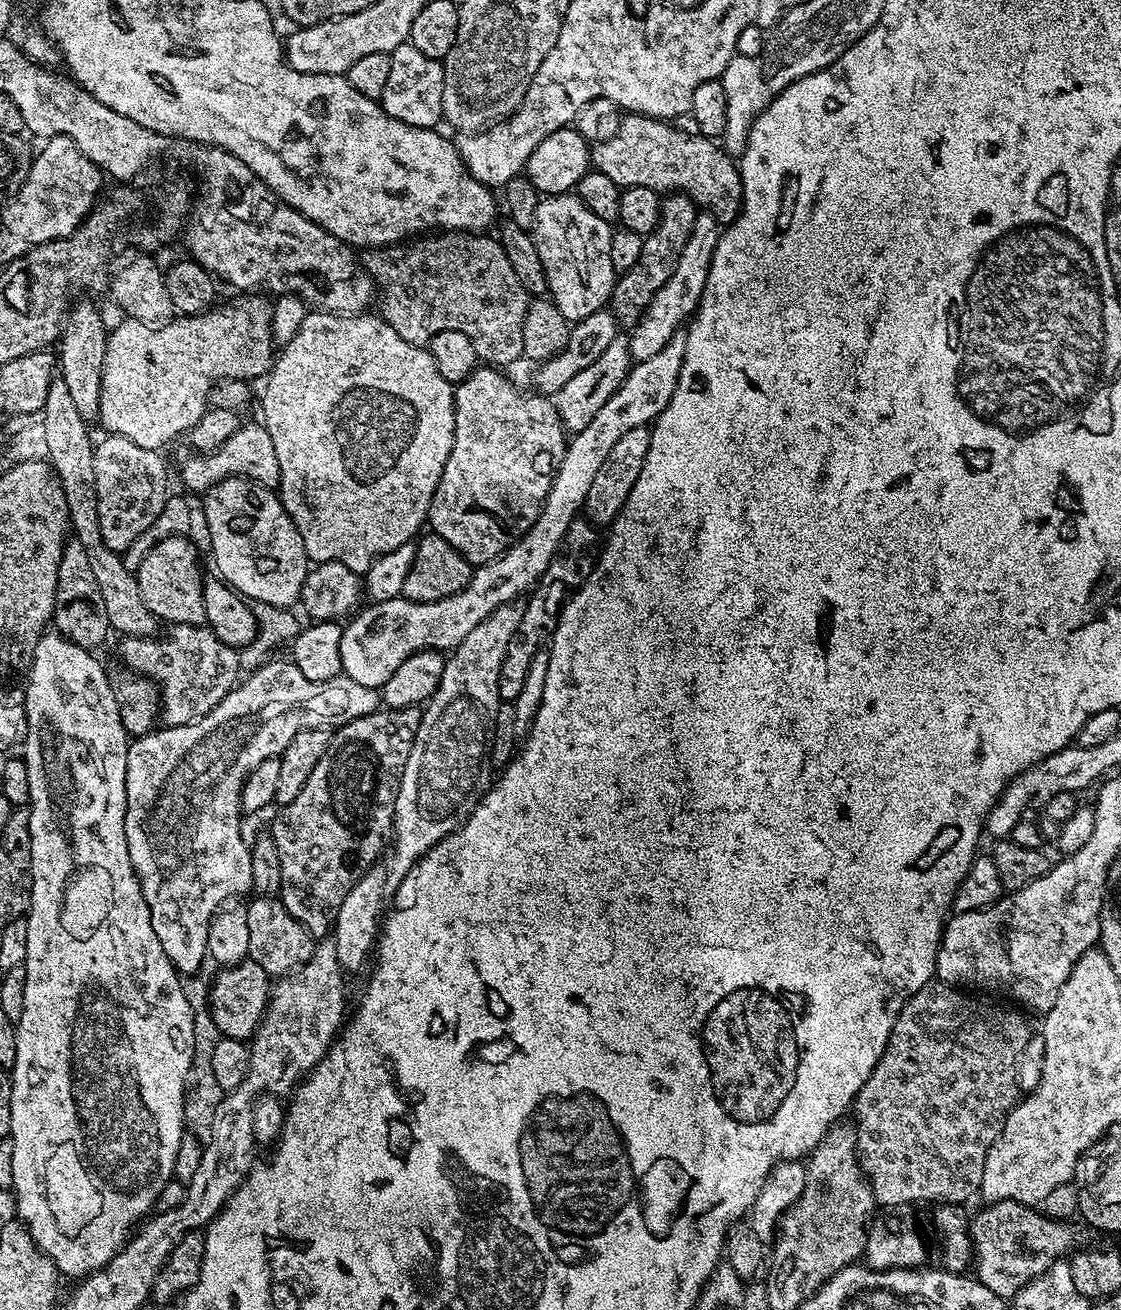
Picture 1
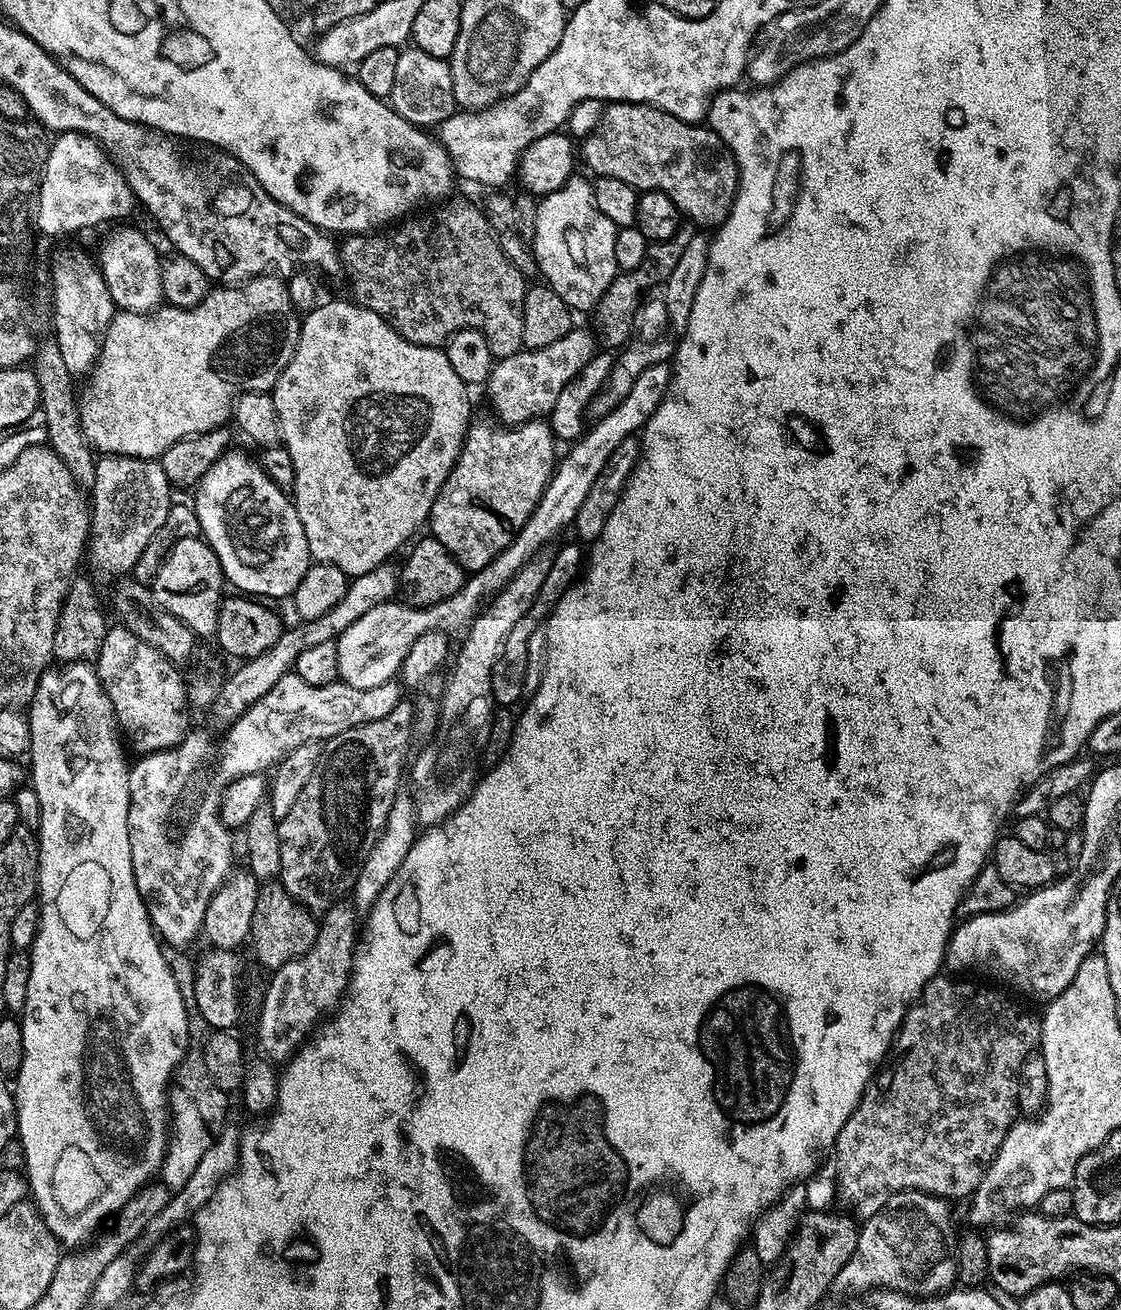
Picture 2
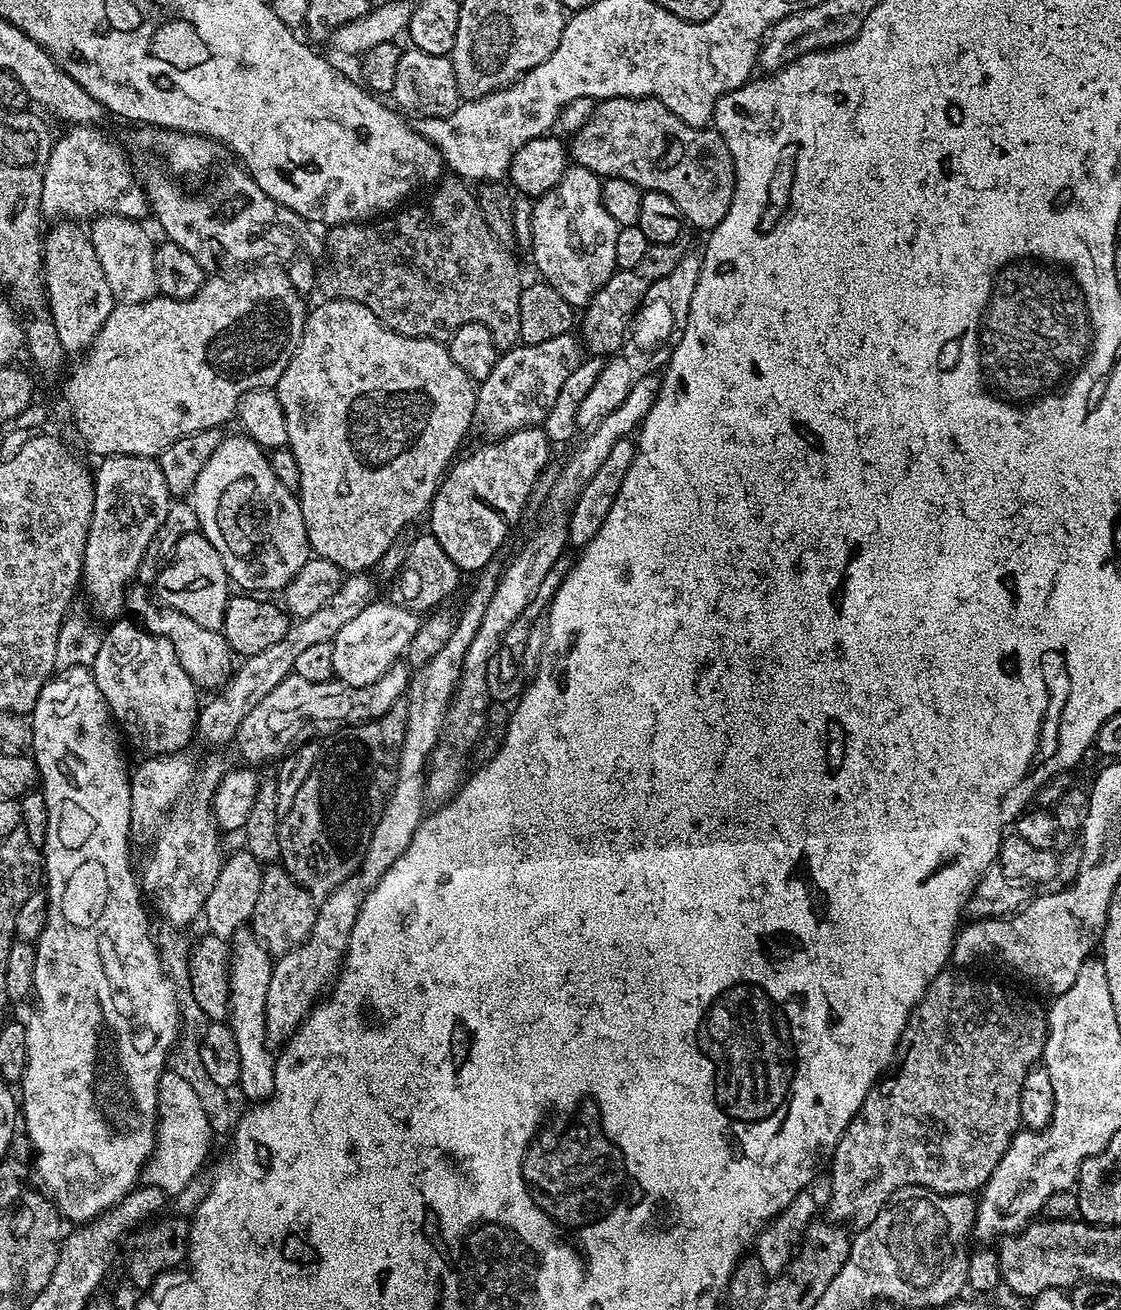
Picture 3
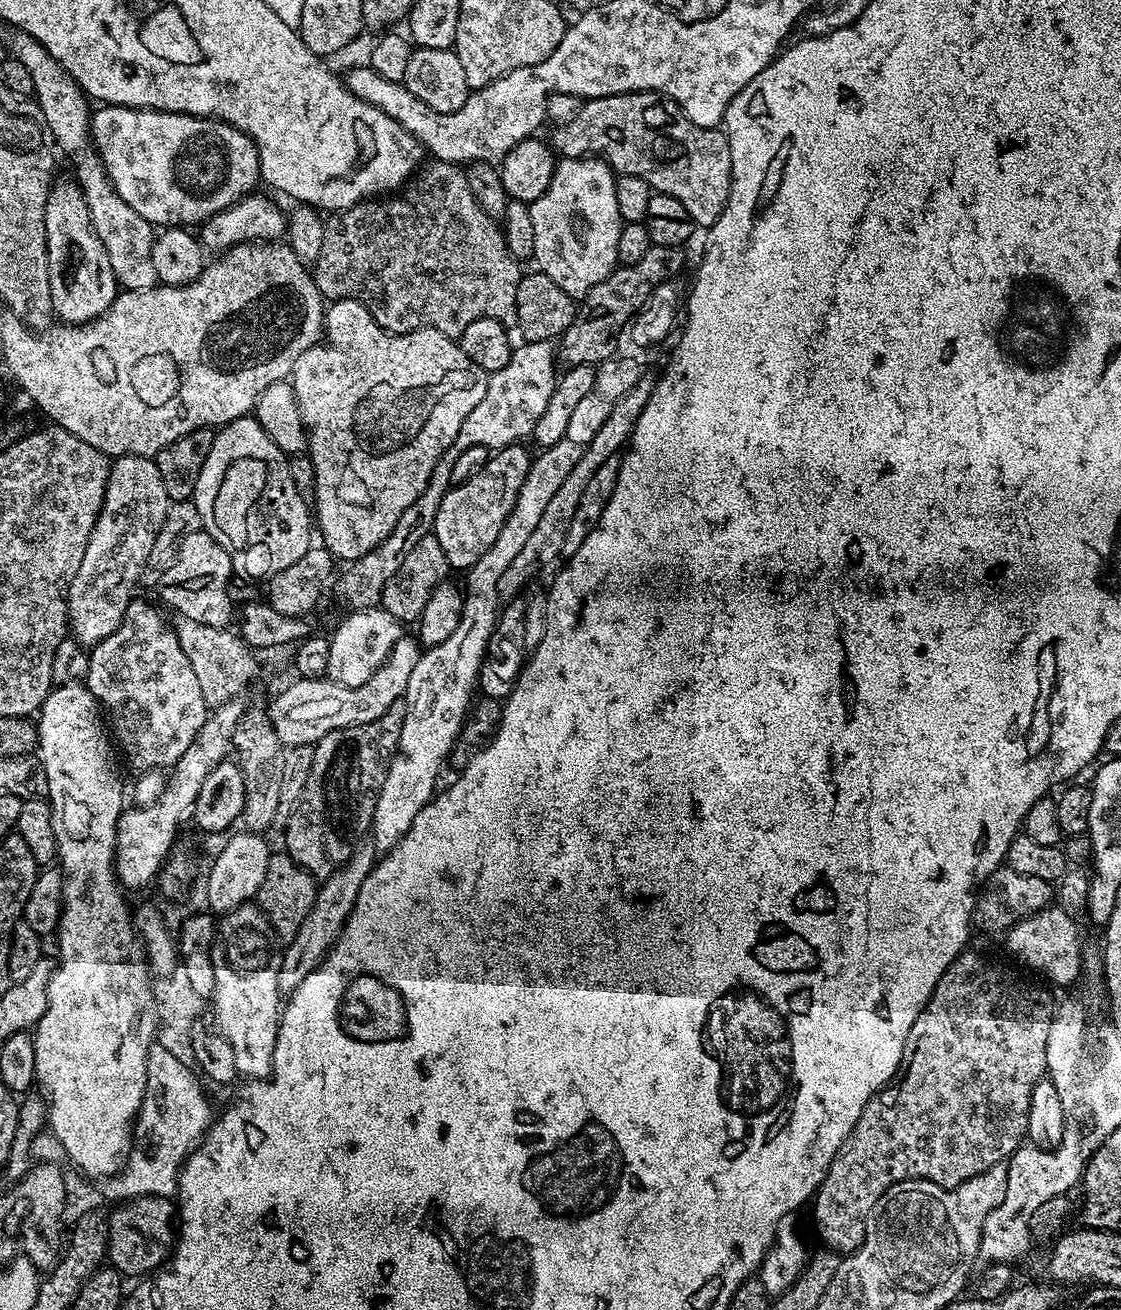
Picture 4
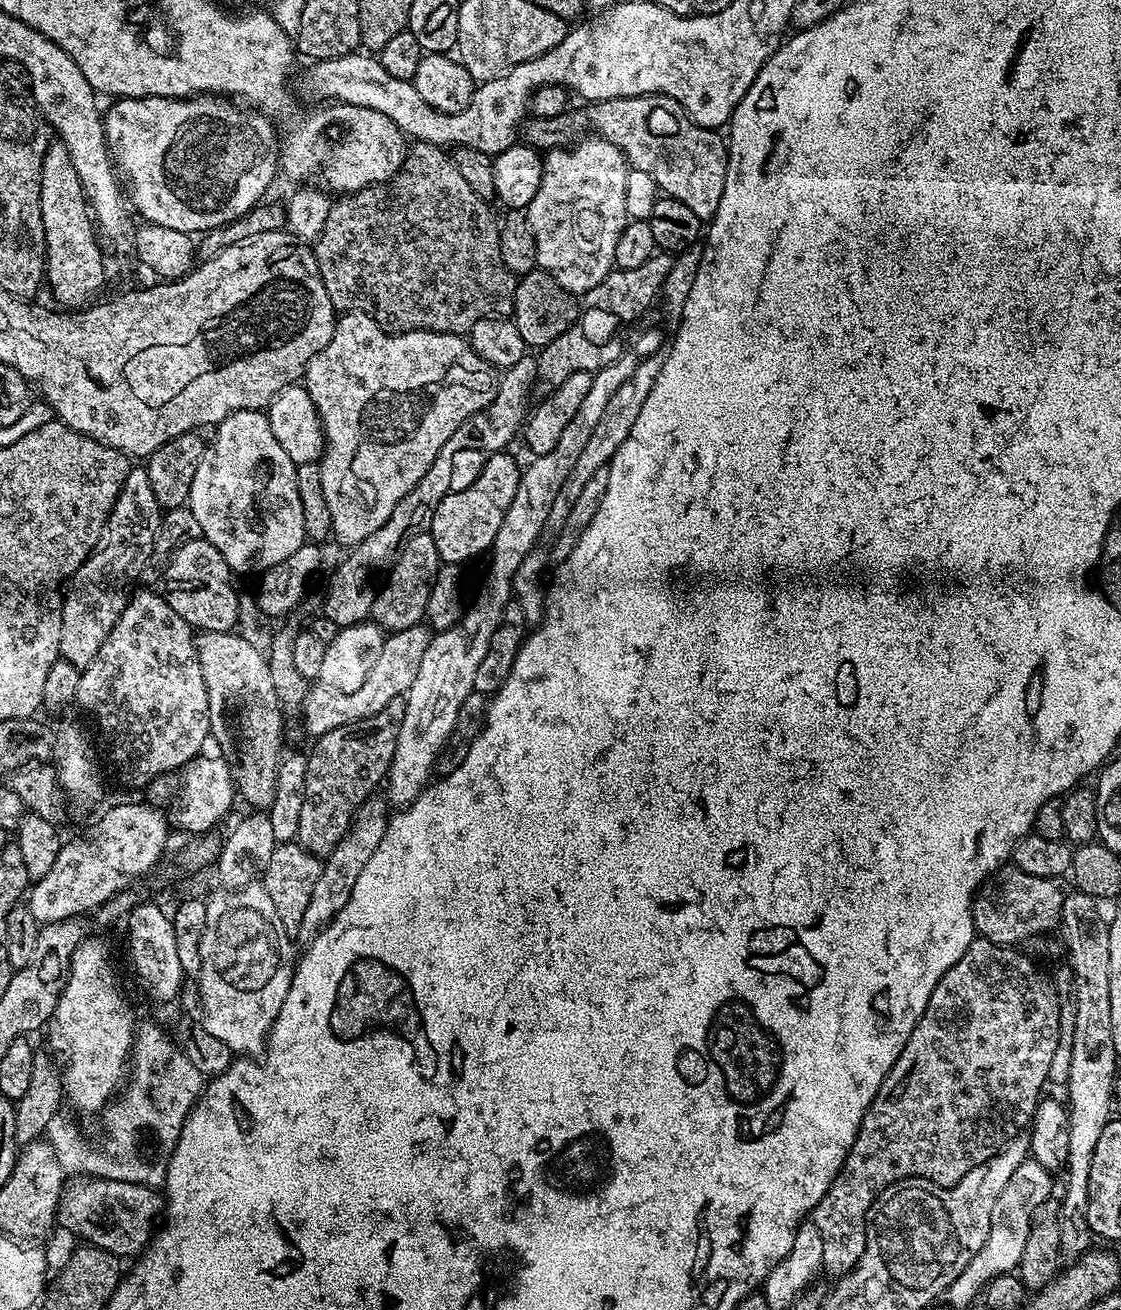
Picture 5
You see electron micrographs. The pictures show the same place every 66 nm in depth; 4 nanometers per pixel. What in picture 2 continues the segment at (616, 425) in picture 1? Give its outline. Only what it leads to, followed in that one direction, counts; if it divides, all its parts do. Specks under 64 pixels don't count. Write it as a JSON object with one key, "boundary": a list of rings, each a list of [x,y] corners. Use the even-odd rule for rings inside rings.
{"boundary":[[[662,363],[642,370],[642,374],[638,374],[634,378],[626,398],[622,398],[622,402],[618,402],[618,406],[614,406],[614,410],[610,410],[604,416],[599,417],[595,421],[597,424],[593,428],[591,425],[584,435],[569,447],[572,449],[565,456],[563,453],[559,457],[556,470],[542,494],[534,514],[526,522],[526,526],[522,526],[520,533],[512,539],[510,546],[498,553],[489,564],[482,566],[482,570],[471,573],[465,579],[463,586],[460,587],[460,591],[455,592],[451,598],[432,604],[428,608],[418,608],[407,602],[401,602],[401,604],[396,604],[397,602],[385,603],[374,606],[372,610],[367,610],[366,614],[362,614],[356,622],[347,626],[346,630],[335,638],[336,649],[338,650],[339,679],[350,686],[358,686],[358,690],[370,690],[374,686],[382,686],[387,680],[393,679],[399,673],[406,654],[410,654],[410,646],[414,646],[414,642],[418,642],[418,638],[422,638],[422,634],[434,631],[443,634],[453,634],[452,632],[460,634],[467,630],[472,625],[472,621],[480,615],[486,602],[491,600],[497,592],[501,592],[503,588],[507,587],[514,576],[522,570],[524,564],[533,559],[541,550],[544,550],[544,547],[567,524],[569,527],[575,521],[578,506],[582,506],[586,494],[590,494],[590,486],[594,486],[594,478],[598,478],[598,474],[602,474],[602,466],[606,466],[610,454],[614,454],[614,449],[618,447],[618,442],[622,442],[627,436],[636,436],[643,429],[644,423],[654,414],[654,410],[658,410],[665,394],[668,393],[668,384],[672,381],[672,374],[673,369],[667,363]]]}

